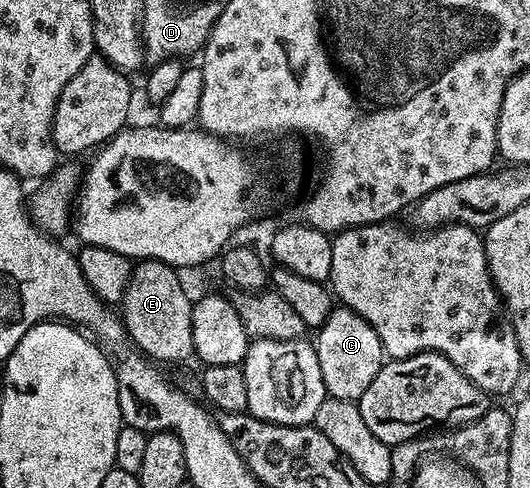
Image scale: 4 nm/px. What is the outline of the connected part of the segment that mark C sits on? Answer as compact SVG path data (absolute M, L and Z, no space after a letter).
M346 307L332 308L325 323L317 330L313 344L317 351L317 363L321 363L321 379L325 379L325 387L329 397L358 402L361 395L377 379L377 371L385 363L385 354L381 339L377 339L377 331L361 319L352 309Z

